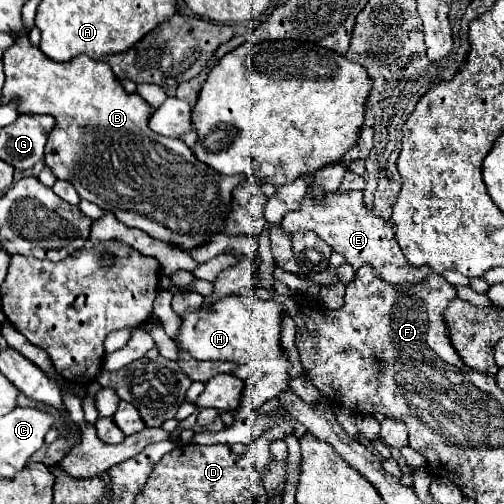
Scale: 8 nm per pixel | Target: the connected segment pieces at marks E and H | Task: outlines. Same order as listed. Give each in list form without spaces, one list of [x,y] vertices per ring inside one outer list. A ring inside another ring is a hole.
[[[308,188],[302,206],[298,210],[288,212],[282,218],[280,226],[288,234],[296,232],[296,230],[316,232],[328,246],[332,246],[334,252],[340,252],[354,270],[360,268],[362,264],[368,264],[382,276],[382,280],[386,280],[392,286],[418,284],[430,274],[428,266],[414,268],[408,264],[408,260],[404,260],[404,256],[394,240],[394,226],[364,204],[362,190],[346,190],[346,192],[336,190],[318,200],[316,196],[312,196],[312,192]]]
[[[226,296],[212,304],[210,308],[198,306],[190,308],[186,314],[182,314],[182,322],[178,328],[178,344],[196,360],[234,360],[240,364],[248,364],[254,372],[254,385],[246,384],[246,389],[242,391],[242,398],[239,409],[235,412],[236,420],[245,420],[248,416],[254,416],[256,410],[260,408],[266,400],[278,398],[280,392],[288,388],[288,370],[290,362],[284,358],[280,350],[280,316],[282,316],[282,306],[278,302],[262,300],[258,296]],[[248,388],[254,388],[254,392],[248,393]]]

